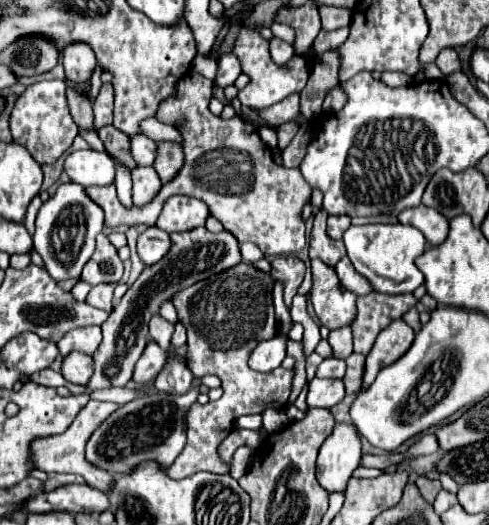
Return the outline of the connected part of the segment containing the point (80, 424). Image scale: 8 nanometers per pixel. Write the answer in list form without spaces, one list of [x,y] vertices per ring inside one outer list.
[[[89,401],[79,415],[75,417],[75,421],[69,425],[69,429],[57,437],[39,437],[35,441],[31,441],[31,461],[35,465],[35,469],[41,469],[45,473],[79,473],[85,477],[87,485],[99,489],[99,491],[109,491],[111,489],[111,475],[95,465],[91,465],[91,461],[85,459],[85,445],[91,437],[91,433],[117,409],[117,403],[107,403],[107,401]]]

